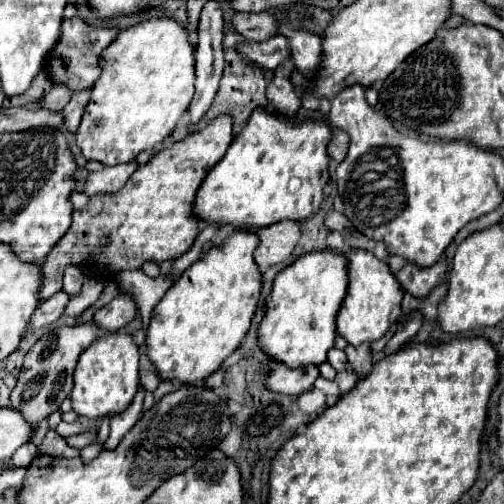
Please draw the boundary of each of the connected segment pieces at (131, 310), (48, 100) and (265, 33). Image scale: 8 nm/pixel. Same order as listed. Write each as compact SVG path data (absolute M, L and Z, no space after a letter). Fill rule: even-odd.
M117 295L109 305L99 309L93 317L93 323L103 331L103 333L115 333L123 329L137 313L135 303L127 295Z
M53 87L43 99L41 99L41 107L47 111L55 111L59 113L71 99L71 93L65 91L65 87Z
M271 11L265 13L235 13L231 17L233 31L251 41L267 41L277 35L275 15Z

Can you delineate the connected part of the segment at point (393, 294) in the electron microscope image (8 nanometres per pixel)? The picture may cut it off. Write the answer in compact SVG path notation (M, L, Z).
M343 249L343 255L347 257L347 293L343 297L341 309L337 311L337 333L351 345L361 345L361 343L371 343L381 339L391 323L399 317L401 313L401 299L403 299L403 289L397 285L395 275L391 273L389 265L381 259L377 259L373 253L363 251L363 249Z

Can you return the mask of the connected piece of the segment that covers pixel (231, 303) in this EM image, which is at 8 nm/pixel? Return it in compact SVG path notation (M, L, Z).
M235 231L219 247L201 255L155 305L143 343L161 381L197 385L237 349L249 331L261 291L261 273L253 265L255 247L255 233Z

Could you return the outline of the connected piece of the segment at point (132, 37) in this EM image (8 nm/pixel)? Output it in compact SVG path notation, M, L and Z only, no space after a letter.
M153 17L153 19L147 19L135 27L129 27L127 31L121 31L115 41L101 53L101 75L97 79L97 83L93 85L91 89L91 99L85 107L85 113L81 117L81 125L77 129L77 147L81 149L81 155L87 159L87 161L99 161L103 165L119 165L119 163L127 163L131 159L135 159L141 151L149 149L149 147L155 147L157 143L165 141L171 131L175 129L179 117L187 111L191 99L193 99L193 93L195 93L195 49L193 45L189 45L187 41L187 29L183 29L177 21L169 19L169 17Z

